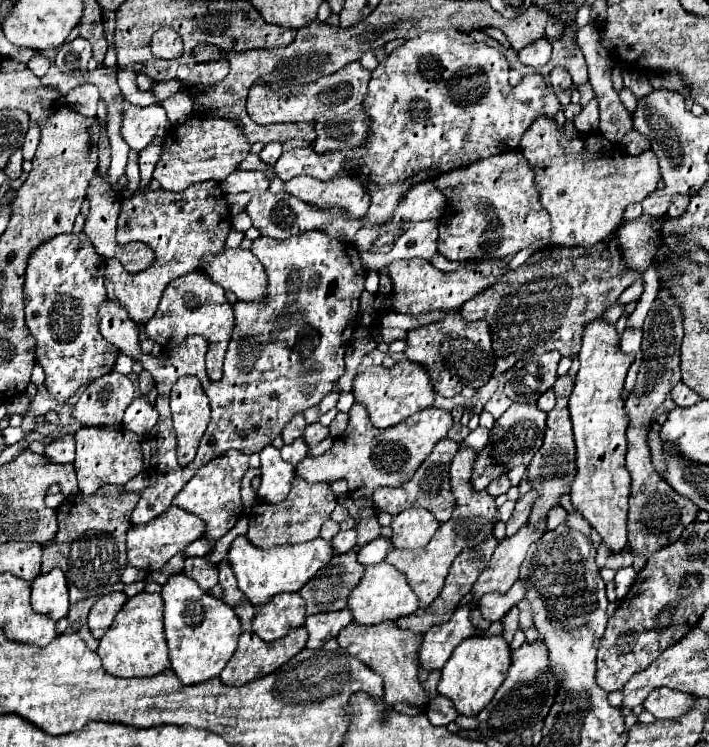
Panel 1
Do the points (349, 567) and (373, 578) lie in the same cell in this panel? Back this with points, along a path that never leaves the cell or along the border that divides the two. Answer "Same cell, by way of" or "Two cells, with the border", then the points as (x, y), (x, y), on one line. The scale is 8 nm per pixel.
Two cells, with the border (347, 607), (347, 598), (349, 597), (349, 594), (357, 587), (357, 584), (359, 584), (359, 582), (361, 581), (361, 578), (365, 573), (366, 567)

